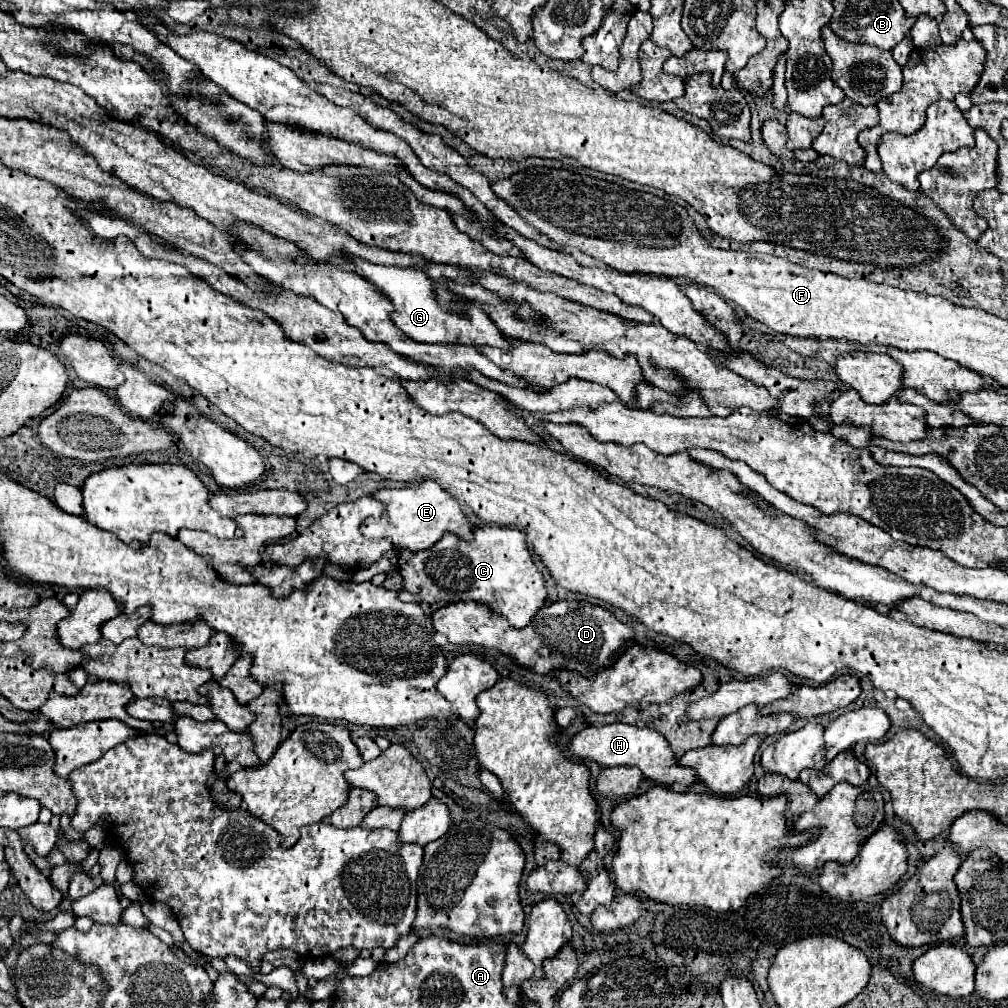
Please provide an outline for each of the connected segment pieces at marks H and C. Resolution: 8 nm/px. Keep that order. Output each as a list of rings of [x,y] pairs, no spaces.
[[[622,722],[600,726],[600,728],[588,726],[572,738],[570,752],[578,758],[596,760],[602,766],[638,766],[646,778],[666,786],[672,786],[672,784],[690,786],[692,782],[696,782],[696,772],[692,768],[682,768],[668,740],[652,728],[638,728],[638,726],[622,724]]]
[[[482,526],[474,530],[474,538],[460,540],[456,534],[444,534],[430,550],[422,554],[406,554],[400,550],[400,574],[408,592],[422,596],[430,604],[452,604],[474,600],[490,606],[516,628],[524,628],[546,602],[546,586],[532,554],[526,546],[526,532],[504,526]]]

